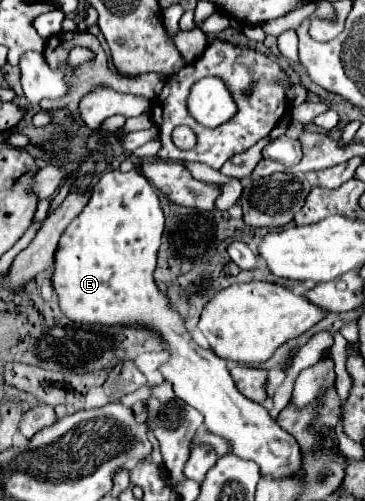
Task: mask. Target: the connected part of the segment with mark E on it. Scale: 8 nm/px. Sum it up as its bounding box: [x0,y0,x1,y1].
[52,169,306,479]

